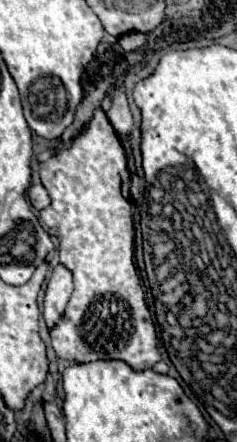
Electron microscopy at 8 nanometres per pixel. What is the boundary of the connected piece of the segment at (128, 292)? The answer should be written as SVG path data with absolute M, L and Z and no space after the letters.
M101 107L95 109L93 117L73 139L71 147L55 149L55 153L41 163L41 183L51 195L51 205L41 211L41 219L49 227L57 229L61 263L73 271L75 281L75 289L61 315L61 321L51 327L51 345L59 359L75 363L117 359L131 365L135 371L143 371L151 369L161 357L157 351L155 327L145 303L141 279L133 265L135 229L129 199L129 171L125 163L123 145Z

